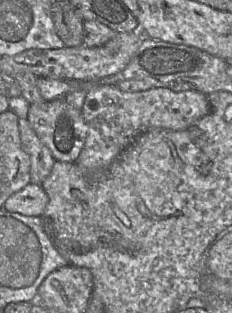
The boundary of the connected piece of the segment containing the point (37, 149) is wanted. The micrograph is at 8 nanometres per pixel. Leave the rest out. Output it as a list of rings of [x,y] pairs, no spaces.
[[[27,118],[18,120],[22,149],[30,157],[30,183],[41,185],[50,175],[55,159],[41,142]]]

